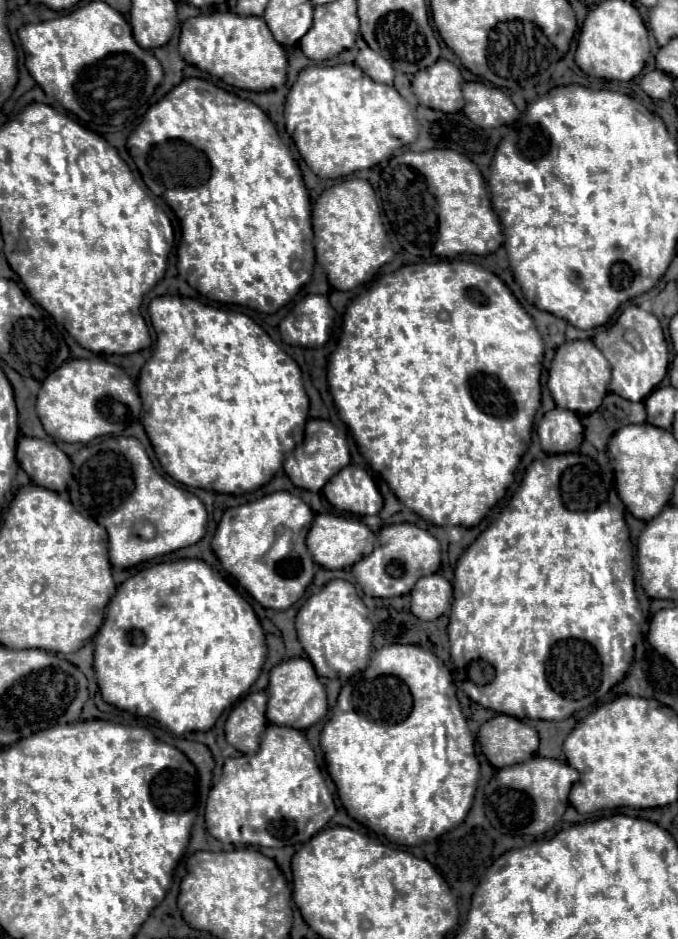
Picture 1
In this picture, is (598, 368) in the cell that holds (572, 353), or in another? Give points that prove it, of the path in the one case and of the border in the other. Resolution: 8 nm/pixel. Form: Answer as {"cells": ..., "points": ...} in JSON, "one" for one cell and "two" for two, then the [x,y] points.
{"cells":"one","points":[[581,350],[599,360]]}

